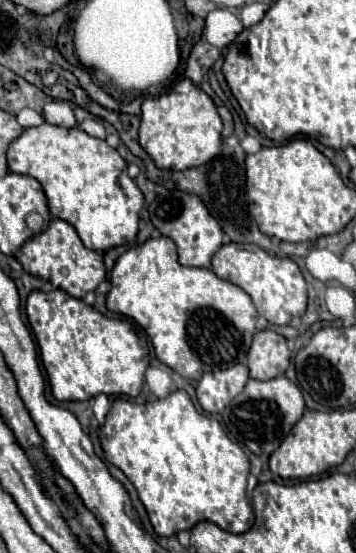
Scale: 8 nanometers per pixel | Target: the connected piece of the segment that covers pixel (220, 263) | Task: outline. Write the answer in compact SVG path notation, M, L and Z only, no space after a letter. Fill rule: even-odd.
M226 244L214 254L212 270L222 280L228 280L248 292L258 310L258 316L264 316L270 324L290 324L294 316L302 316L306 312L306 282L298 264L292 258L270 256L262 248L244 250L236 244Z

